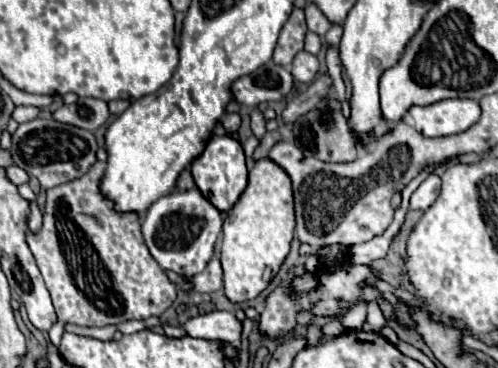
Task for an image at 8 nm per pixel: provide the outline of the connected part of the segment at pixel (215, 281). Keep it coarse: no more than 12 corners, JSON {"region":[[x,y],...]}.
{"region":[[219,250],[205,270],[193,276],[195,292],[221,290]]}

